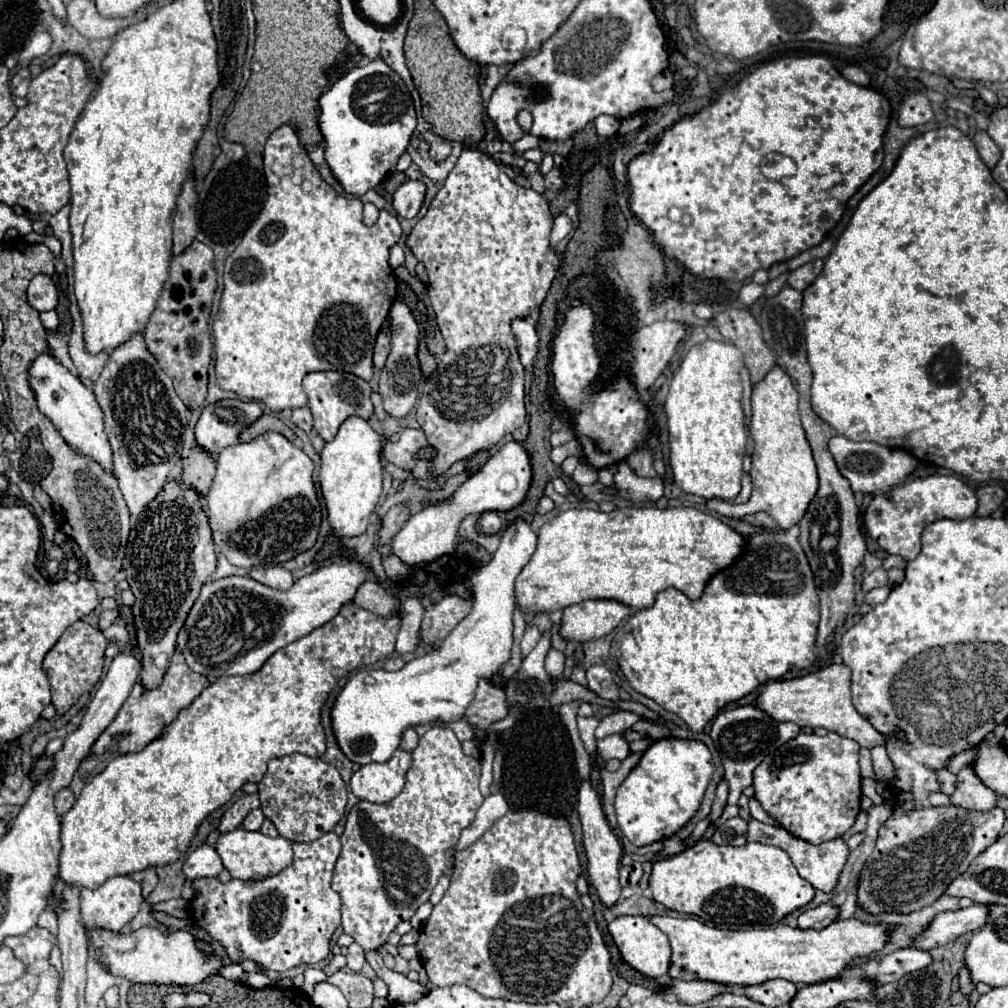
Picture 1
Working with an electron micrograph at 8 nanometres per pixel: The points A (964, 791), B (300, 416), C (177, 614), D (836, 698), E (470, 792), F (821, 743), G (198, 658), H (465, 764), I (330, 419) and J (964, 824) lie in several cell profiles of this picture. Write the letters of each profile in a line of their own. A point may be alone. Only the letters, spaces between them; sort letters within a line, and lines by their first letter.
A
B
C
D
E H
F
G
I
J

